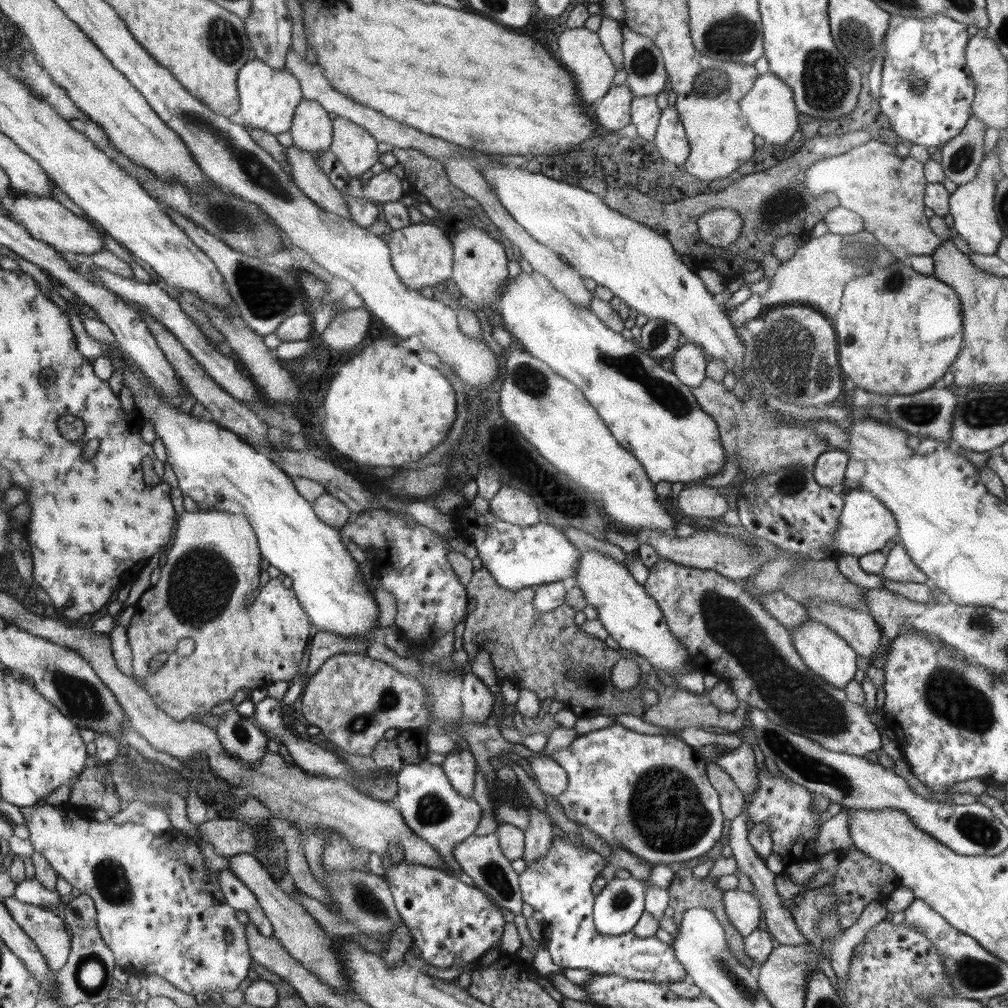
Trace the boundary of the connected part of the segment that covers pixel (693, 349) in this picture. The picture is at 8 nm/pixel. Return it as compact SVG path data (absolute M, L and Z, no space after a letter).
M688 342L670 357L671 372L689 389L698 388L705 380L708 357L698 344Z

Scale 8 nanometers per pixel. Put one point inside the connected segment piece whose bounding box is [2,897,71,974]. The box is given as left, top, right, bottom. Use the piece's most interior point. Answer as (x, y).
(49, 932)

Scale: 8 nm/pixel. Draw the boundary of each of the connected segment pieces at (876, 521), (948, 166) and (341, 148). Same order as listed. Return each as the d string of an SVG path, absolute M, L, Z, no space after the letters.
M849 488L843 497L843 510L841 511L838 527L832 535L832 544L839 556L864 556L870 552L880 551L885 543L898 534L898 522L868 490Z
M971 116L962 131L941 147L940 164L946 179L957 186L977 180L978 168L985 158L986 129L984 122Z
M332 120L333 139L330 150L350 176L359 177L379 162L376 138L351 120Z

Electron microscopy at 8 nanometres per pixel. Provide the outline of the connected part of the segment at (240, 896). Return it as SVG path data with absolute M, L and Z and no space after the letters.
M222 870L219 872L219 884L226 902L236 911L242 911L244 916L250 919L262 936L275 937L273 927L266 918L263 908L256 896L231 872Z

